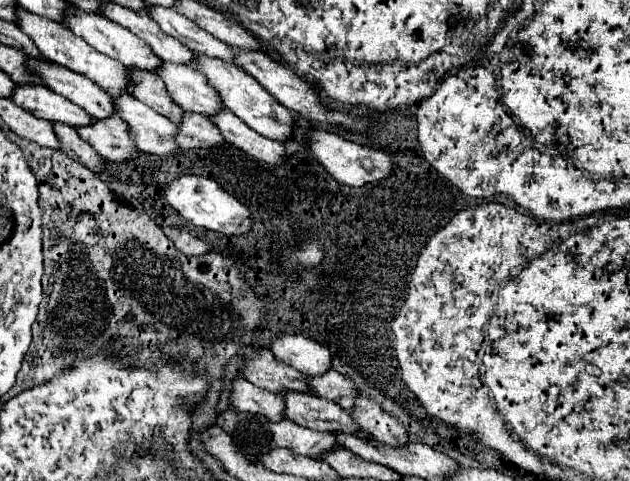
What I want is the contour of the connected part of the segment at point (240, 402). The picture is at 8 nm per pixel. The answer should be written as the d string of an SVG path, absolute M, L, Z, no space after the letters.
M233 380L233 406L237 412L261 414L273 422L281 422L285 416L285 396L273 394L253 386L247 380Z

